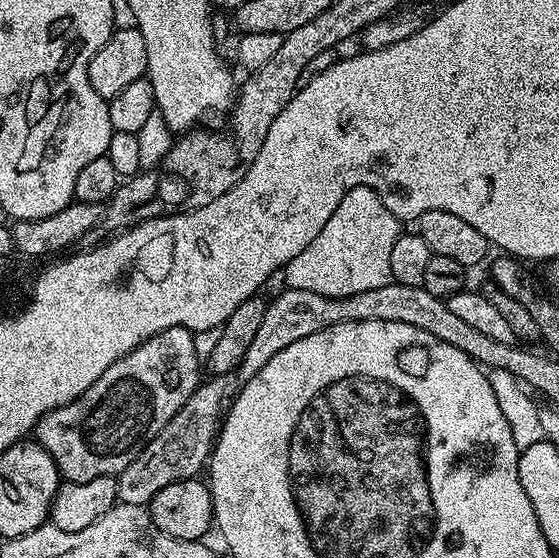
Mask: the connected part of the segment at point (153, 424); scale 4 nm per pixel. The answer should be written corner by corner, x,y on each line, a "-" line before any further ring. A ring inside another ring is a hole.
180,325
169,327
149,339
145,339
133,351
129,351
117,363
110,365
97,381
68,405
49,411
36,423
34,440
57,463
60,478
64,482
85,483
89,479
118,475
133,463
138,453
181,411
181,407
201,384
199,377
201,359
195,350
195,334

